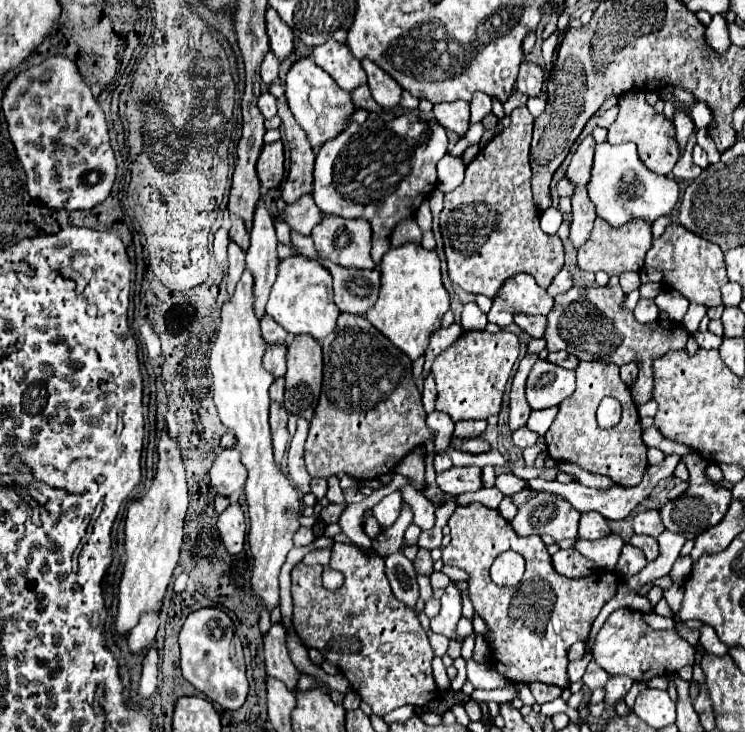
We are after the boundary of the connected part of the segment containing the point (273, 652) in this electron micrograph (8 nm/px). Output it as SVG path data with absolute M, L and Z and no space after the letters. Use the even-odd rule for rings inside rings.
M281 624L271 626L269 634L263 638L265 640L265 668L267 676L281 680L289 690L295 690L299 672L293 666L287 646L285 646L285 628Z

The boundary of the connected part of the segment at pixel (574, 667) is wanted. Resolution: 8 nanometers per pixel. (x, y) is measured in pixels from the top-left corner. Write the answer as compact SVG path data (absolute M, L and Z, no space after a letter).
M585 638L585 654L583 654L583 658L573 660L573 662L569 662L569 666L567 666L567 680L569 680L569 684L581 680L581 676L585 674L587 664L589 664L591 660L593 660L593 656L591 656L591 650L589 650L589 638Z

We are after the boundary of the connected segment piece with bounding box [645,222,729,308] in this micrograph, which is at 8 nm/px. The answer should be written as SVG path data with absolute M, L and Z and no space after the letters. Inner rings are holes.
M673 222L673 226L667 226L663 236L653 240L653 248L647 252L645 266L653 266L663 270L665 278L663 284L669 288L675 288L679 294L683 294L687 300L703 304L703 306L721 306L721 286L727 284L727 272L725 272L725 260L723 252L703 240L701 236L689 232L681 224Z

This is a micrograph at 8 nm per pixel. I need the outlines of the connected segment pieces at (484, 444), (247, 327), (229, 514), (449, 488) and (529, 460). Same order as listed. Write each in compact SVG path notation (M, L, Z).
M453 436L451 446L455 450L467 452L467 454L483 454L483 452L491 450L491 444L483 438L457 438L457 436Z
M243 272L237 282L235 294L229 304L221 310L221 326L217 340L211 348L209 368L213 374L215 406L219 410L221 422L233 430L237 438L237 450L241 452L241 462L249 472L245 482L245 500L249 514L249 552L253 556L251 586L253 594L261 604L273 612L279 606L279 570L285 562L287 552L293 548L293 534L299 530L301 518L301 496L299 490L291 486L281 466L273 460L271 432L269 432L269 386L273 384L271 372L263 368L263 336L259 320L253 310L253 280L251 272Z
M235 502L231 504L223 514L219 514L217 520L217 528L221 532L221 540L227 548L229 554L239 554L243 550L243 542L245 542L245 516L241 506Z
M451 466L449 470L437 474L437 484L445 494L477 492L481 488L481 468L479 466Z
M539 436L539 442L537 442L537 444L533 444L533 446L531 446L531 448L527 448L527 450L523 450L525 464L527 464L527 466L533 466L533 462L537 460L537 456L539 456L541 452L545 452L545 448L547 448L545 438L543 438L543 436Z

